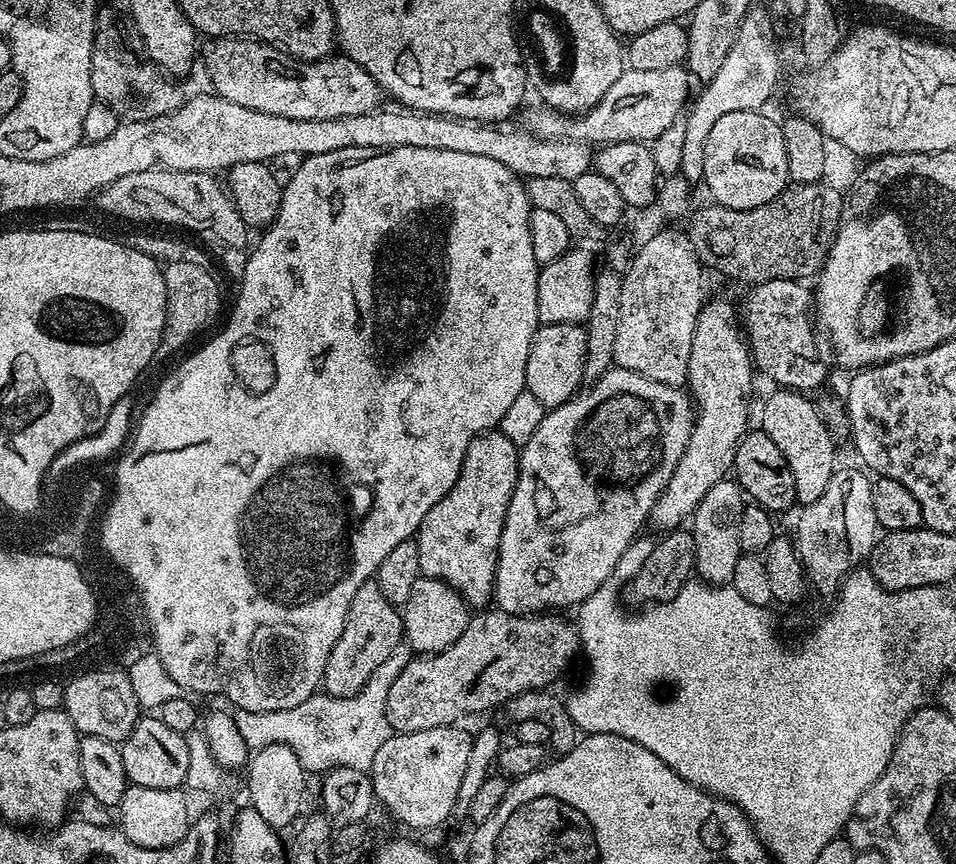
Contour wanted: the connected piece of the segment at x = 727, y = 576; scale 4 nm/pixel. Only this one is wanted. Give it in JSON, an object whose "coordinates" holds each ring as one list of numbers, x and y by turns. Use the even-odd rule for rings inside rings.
{"coordinates":[[725,478,719,480,714,486,710,486,706,498,698,502,696,511,692,513,690,531,694,538,694,554,696,555,694,572,703,583,713,586,731,585,734,578,734,565,742,555,738,542,738,522,745,503,746,497,740,485,735,479]]}

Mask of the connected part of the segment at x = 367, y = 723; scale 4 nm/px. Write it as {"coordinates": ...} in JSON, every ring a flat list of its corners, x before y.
{"coordinates":[[402,640,394,646,394,653,370,674,366,686,353,695,332,696,317,692,298,706,280,711,260,712,238,708,232,714,235,726,250,750,276,744,294,750,305,773,323,774,336,767,369,771,379,747,394,735,386,718,386,699,394,679,398,678,413,655,408,642]]}

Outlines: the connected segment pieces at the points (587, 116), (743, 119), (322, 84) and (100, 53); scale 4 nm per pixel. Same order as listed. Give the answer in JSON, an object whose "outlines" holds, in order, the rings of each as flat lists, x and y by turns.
{"outlines":[[[684,66,666,70,628,68,590,110,569,114,555,112,547,106,539,106,540,108,529,110,523,127,531,135,540,136,544,140,582,140,593,146,618,142,651,142,658,138,658,134,662,134,662,130,668,130,681,119,690,100,688,80,690,81,690,73]],[[763,111,738,112,723,114,710,129,705,142,705,166,702,184,708,187,713,201,730,210,754,210,754,206,766,206,770,198,774,198,782,189,789,187,786,170,786,142,782,138,782,130,777,121,763,116]],[[222,36,209,44,212,45,205,56,203,53,202,64,204,60,211,91,226,98,226,102,246,106,246,110,260,110,278,118,325,120,354,118,354,114,374,112,381,107,382,93,374,78,343,54,322,60,296,60,273,44,235,36]],[[101,7,96,13,94,50,90,58,90,82,92,95,97,101,119,116,121,121,142,122,178,110,186,99,186,93,177,81,148,59,142,38,135,24,127,15,112,8]]]}

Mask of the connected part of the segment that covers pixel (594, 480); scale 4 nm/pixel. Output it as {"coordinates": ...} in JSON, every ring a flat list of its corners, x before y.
{"coordinates":[[619,366,611,367,599,381,587,385,562,406,545,411,542,426,534,430,534,438,530,438,530,442,526,442,519,449,520,473,516,479,514,494,510,498,510,506,506,510,506,522,502,526,500,539,500,557,496,563,495,607,515,616,540,614,545,610,564,610,560,608,571,609,590,598,590,594,597,592,603,584,607,584,612,579,612,572,618,566,618,558,622,558,626,546,630,546,641,535,640,527,649,523,652,508,658,502,662,490,666,490,670,474,674,474,674,466,678,466,678,458,682,458,686,450,693,419,694,405,681,389,654,382,650,378,642,378,642,374,634,374]]}

